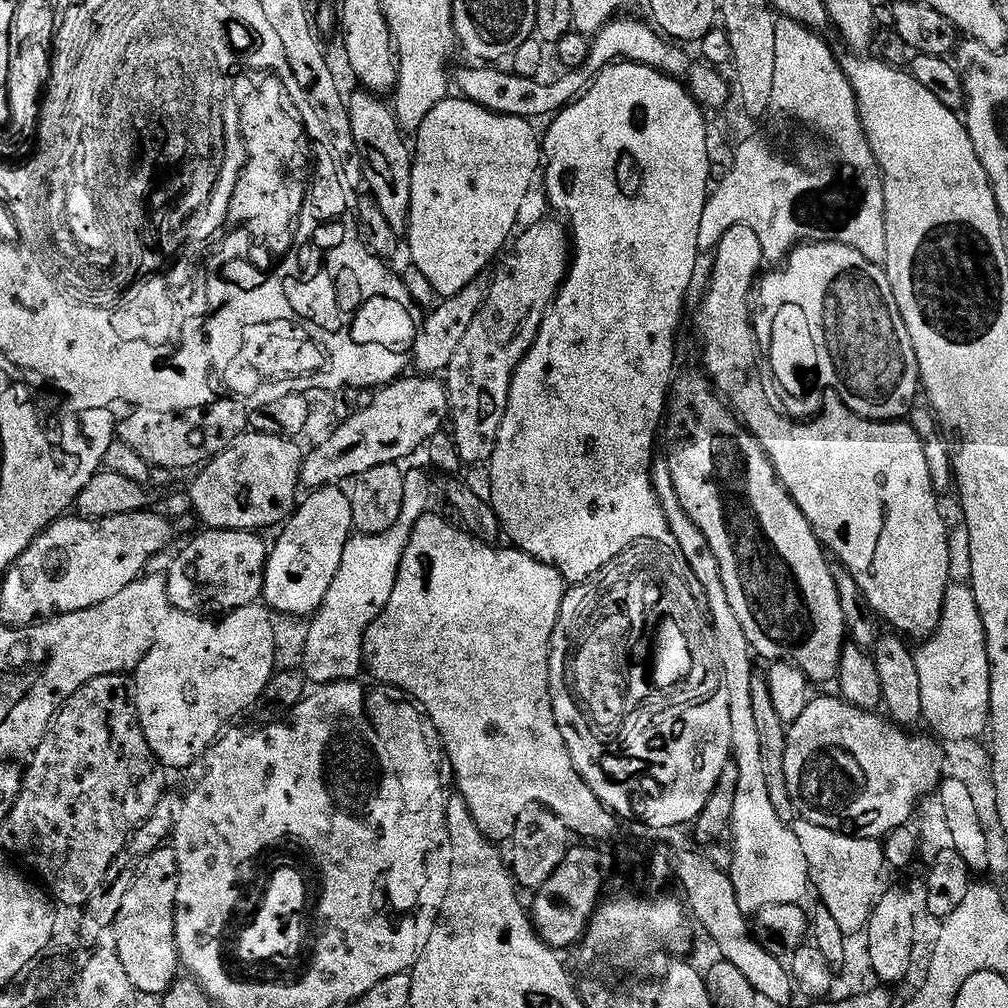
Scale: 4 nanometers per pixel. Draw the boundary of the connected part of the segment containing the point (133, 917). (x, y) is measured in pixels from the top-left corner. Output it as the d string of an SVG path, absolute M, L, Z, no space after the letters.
M165 846L154 850L154 854L146 854L142 862L137 864L134 875L130 882L130 890L126 898L122 898L122 910L118 910L114 937L114 951L125 968L130 982L135 986L141 997L156 996L163 997L168 987L178 979L178 973L182 965L180 955L176 949L176 899L178 898L178 862L176 852L172 847Z

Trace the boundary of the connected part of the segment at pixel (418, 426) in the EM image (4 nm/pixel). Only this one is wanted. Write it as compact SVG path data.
M405 375L385 384L376 392L369 407L353 411L322 446L305 455L300 483L308 490L327 488L346 482L351 476L366 474L366 470L374 470L374 466L400 464L411 452L419 448L421 451L431 436L445 427L449 416L448 389L443 379L431 375Z

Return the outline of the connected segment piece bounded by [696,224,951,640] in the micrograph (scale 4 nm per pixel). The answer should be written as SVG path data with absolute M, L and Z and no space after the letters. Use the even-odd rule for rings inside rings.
M734 226L730 230L726 230L726 234L722 238L722 242L714 253L716 261L712 264L712 277L708 280L708 289L704 292L704 301L700 304L700 309L696 312L696 336L700 339L700 344L704 347L704 365L703 371L709 380L712 381L717 392L730 405L733 412L740 417L745 428L752 435L758 438L758 442L766 450L766 454L770 458L770 462L774 466L776 476L782 482L782 486L794 498L794 502L798 506L798 510L802 510L802 514L806 514L806 522L810 522L810 526L814 530L814 534L824 545L825 549L842 566L846 566L846 570L850 571L851 577L858 584L858 588L864 602L873 610L873 613L884 623L884 620L895 631L906 635L907 637L918 638L917 640L928 639L936 632L936 628L941 622L941 611L944 609L945 590L951 583L949 578L949 542L948 534L949 525L946 522L938 508L938 498L936 496L936 488L932 485L932 468L928 465L928 452L924 449L924 444L920 441L920 436L908 424L879 424L876 420L896 420L899 416L904 416L912 408L912 403L916 400L916 392L921 391L920 383L920 367L918 366L918 358L914 354L914 346L910 342L910 334L906 330L906 322L902 322L902 314L898 310L898 302L894 302L894 290L888 281L888 274L883 267L878 264L871 264L866 258L862 258L862 254L858 254L858 250L850 250L850 246L842 246L841 244L818 244L809 242L801 244L798 248L793 248L788 255L787 260L779 265L772 273L765 278L760 284L760 292L768 300L781 300L784 303L783 308L776 312L776 317L772 320L772 345L768 348L768 354L772 362L772 372L776 375L776 380L780 383L780 388L784 391L784 396L788 399L788 408L798 415L812 416L816 412L816 408L812 403L816 400L816 391L819 388L829 388L832 392L840 395L840 400L828 400L821 410L820 416L813 418L809 424L799 424L796 420L787 420L784 416L779 416L772 408L772 404L768 398L768 392L759 384L758 381L750 378L746 380L746 368L752 367L756 362L756 340L752 334L752 312L748 309L748 299L752 296L752 287L756 284L756 275L760 272L760 267L765 267L764 251L762 250L762 242L758 242L758 234L754 234L754 230L750 230L750 226ZM852 392L860 401L852 400ZM850 409L856 409L860 416L869 416L872 420L863 420L860 416L855 416Z

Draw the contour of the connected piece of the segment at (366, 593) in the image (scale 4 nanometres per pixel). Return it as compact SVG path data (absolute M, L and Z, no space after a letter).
M420 468L407 469L404 472L404 501L402 514L398 522L382 534L362 536L353 534L348 537L346 550L342 550L342 564L322 606L311 617L308 637L304 640L304 666L302 672L313 685L336 684L340 680L357 679L364 668L364 639L366 630L386 610L390 594L394 594L394 582L402 562L402 554L408 545L410 534L418 518L429 515L428 499L432 488L428 485L428 476Z

